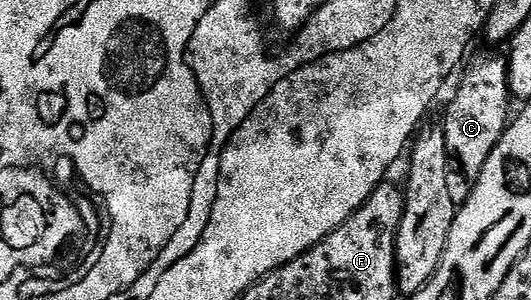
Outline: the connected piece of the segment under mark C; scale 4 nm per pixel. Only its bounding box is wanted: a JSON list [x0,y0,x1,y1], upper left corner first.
[441,57,513,207]

